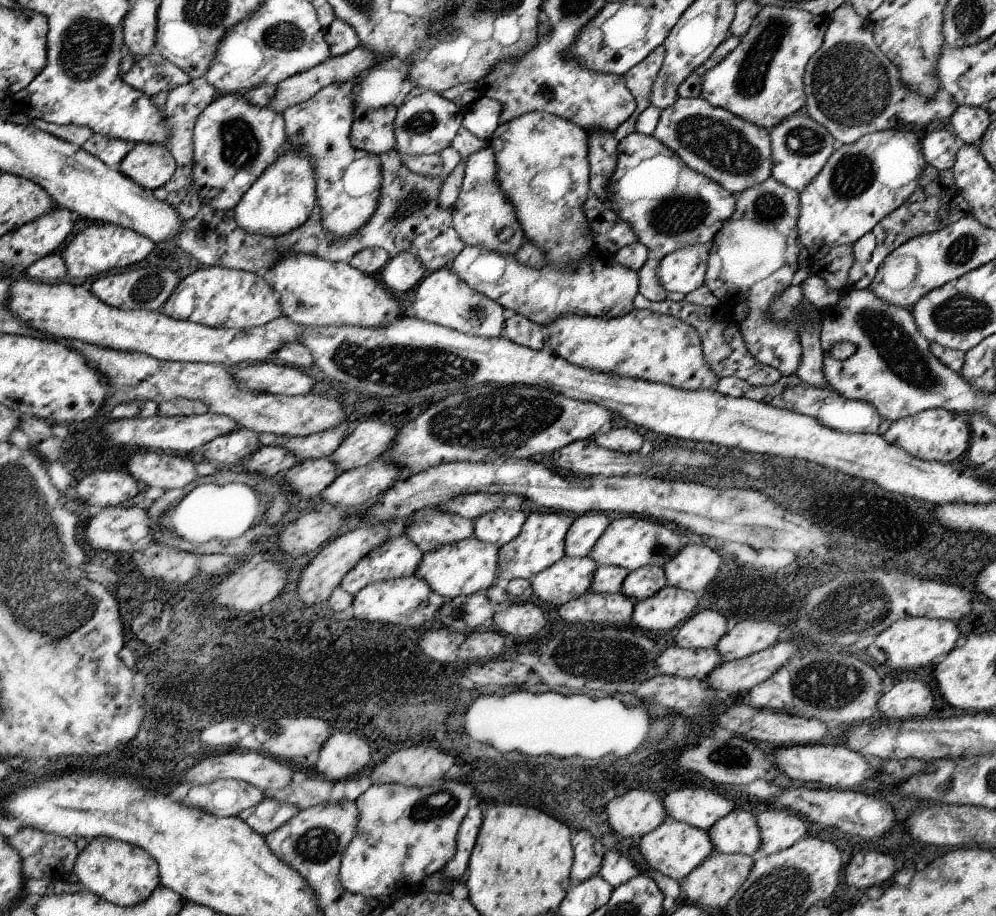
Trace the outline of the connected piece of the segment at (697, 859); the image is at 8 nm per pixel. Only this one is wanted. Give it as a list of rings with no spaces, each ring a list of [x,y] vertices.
[[[665,818],[659,828],[651,830],[645,836],[641,836],[637,848],[639,848],[641,856],[645,858],[645,862],[647,862],[647,866],[651,870],[657,870],[657,872],[673,878],[677,884],[681,880],[685,880],[687,874],[691,870],[695,870],[713,852],[713,844],[709,840],[709,832],[693,828],[693,826],[685,824],[685,822],[669,820],[669,818]]]

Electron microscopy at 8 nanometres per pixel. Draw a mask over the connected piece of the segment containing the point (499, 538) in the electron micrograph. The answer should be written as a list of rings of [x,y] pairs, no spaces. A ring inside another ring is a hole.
[[[497,508],[473,520],[473,538],[487,544],[497,544],[501,548],[521,532],[525,520],[527,516],[521,510]]]

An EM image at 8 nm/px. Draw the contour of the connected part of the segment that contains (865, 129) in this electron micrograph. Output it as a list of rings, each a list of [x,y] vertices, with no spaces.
[[[843,2],[827,20],[829,26],[823,44],[809,58],[803,72],[803,112],[835,138],[835,150],[853,144],[863,136],[895,130],[899,122],[897,114],[903,112],[909,112],[905,120],[919,124],[953,116],[959,104],[955,104],[949,92],[939,90],[931,100],[925,100],[899,82],[897,66],[877,48],[871,32],[865,28],[865,18],[855,12],[851,2]]]

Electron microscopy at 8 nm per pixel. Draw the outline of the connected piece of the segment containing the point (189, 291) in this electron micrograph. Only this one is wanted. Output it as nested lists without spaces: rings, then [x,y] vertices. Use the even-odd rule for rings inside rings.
[[[209,264],[209,268],[195,270],[193,274],[179,280],[177,288],[171,292],[159,312],[167,318],[181,322],[243,332],[249,328],[265,326],[267,322],[279,318],[281,306],[279,300],[275,300],[273,296],[271,284],[267,284],[261,276],[243,270],[225,270],[217,264]]]

